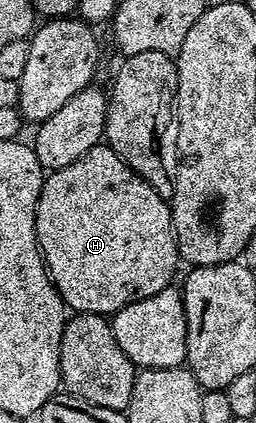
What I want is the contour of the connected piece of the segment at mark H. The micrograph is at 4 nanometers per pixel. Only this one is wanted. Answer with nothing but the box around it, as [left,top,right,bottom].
[35,143,181,315]

